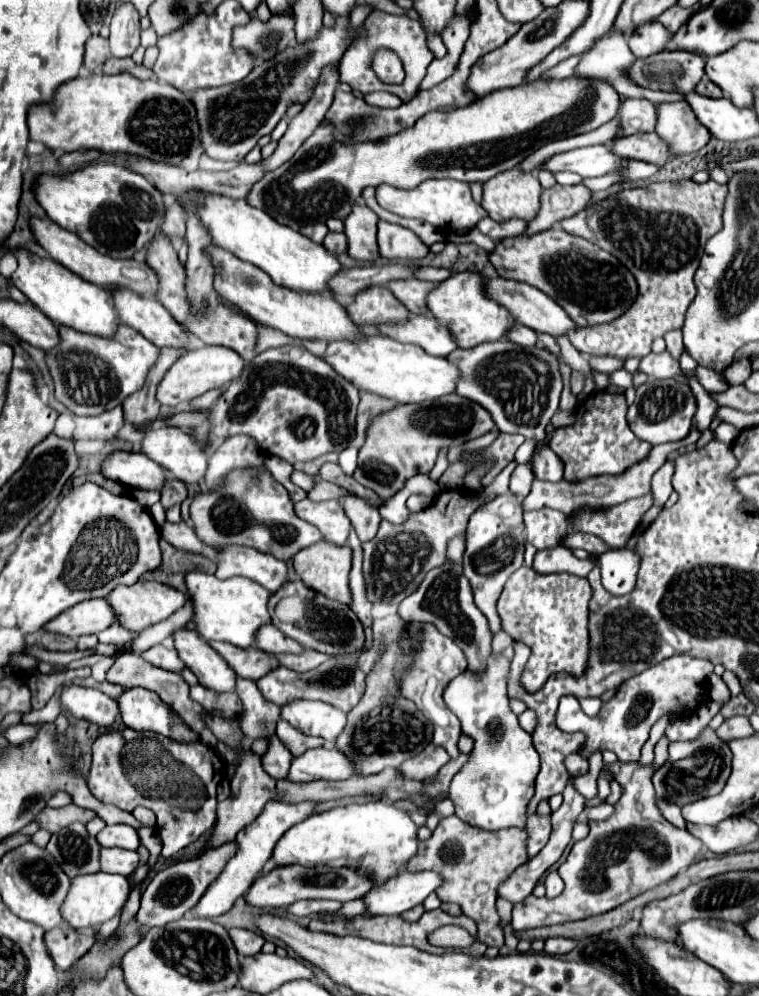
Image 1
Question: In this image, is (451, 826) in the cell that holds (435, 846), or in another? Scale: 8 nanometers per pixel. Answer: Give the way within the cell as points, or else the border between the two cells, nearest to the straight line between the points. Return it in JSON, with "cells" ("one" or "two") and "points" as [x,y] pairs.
{"cells":"one","points":[[443,836]]}

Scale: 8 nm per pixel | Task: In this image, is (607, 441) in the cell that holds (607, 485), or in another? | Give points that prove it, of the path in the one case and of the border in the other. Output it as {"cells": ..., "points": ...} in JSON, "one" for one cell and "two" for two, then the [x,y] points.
{"cells":"two","points":[[564,479],[570,483],[577,483],[599,476],[621,475],[631,466],[637,464],[637,462],[646,460],[652,446]]}

